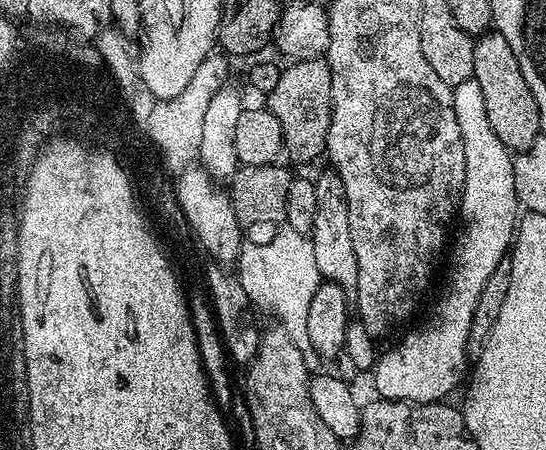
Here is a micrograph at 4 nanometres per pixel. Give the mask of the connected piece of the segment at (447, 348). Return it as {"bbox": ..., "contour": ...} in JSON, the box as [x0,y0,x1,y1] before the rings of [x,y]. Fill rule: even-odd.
{"bbox":[373,78,521,403],"contour":[[[475,78],[461,81],[461,85],[452,87],[453,117],[457,117],[457,125],[461,129],[461,141],[465,145],[465,185],[461,200],[461,219],[463,215],[463,232],[451,251],[451,264],[447,267],[447,284],[439,295],[439,304],[431,311],[431,316],[420,327],[415,327],[396,347],[376,358],[373,368],[375,387],[385,399],[405,399],[408,403],[437,403],[448,398],[447,394],[463,379],[463,370],[467,367],[467,338],[473,325],[473,309],[477,309],[477,300],[481,297],[481,289],[485,289],[485,281],[493,277],[493,269],[501,260],[508,258],[509,248],[517,234],[517,220],[521,215],[517,189],[513,189],[512,152],[493,133],[493,125],[489,125],[489,117],[485,113],[485,96],[481,93],[481,85]]]}

